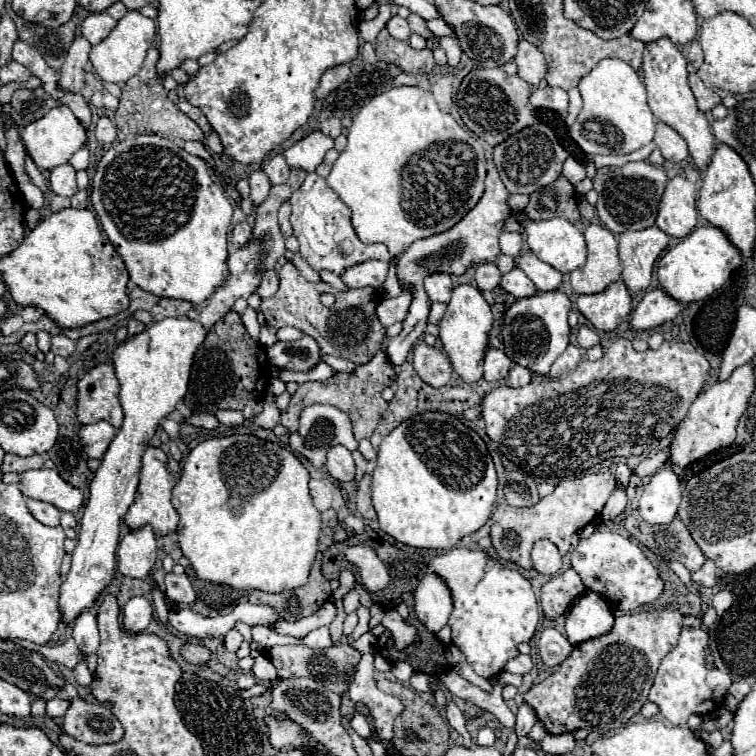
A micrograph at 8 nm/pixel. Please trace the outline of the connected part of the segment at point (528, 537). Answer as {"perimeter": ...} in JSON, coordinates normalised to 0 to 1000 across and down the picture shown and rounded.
{"perimeter":[[[792,624],[782,630],[742,635],[734,651],[716,659],[713,667],[708,669],[679,672],[673,667],[660,667],[649,693],[649,714],[657,733],[668,741],[681,743],[692,754],[702,751],[702,725],[713,712],[729,714],[742,733],[753,733],[755,730],[753,712],[795,680],[795,672],[800,669],[806,653],[813,646],[816,646],[813,632],[806,624]]]}

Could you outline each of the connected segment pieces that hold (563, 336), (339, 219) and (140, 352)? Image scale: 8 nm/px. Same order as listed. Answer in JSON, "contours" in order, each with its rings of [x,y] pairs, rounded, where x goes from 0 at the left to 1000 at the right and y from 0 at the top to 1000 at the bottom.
{"contours":[[[[745,384],[710,386],[700,394],[687,394],[668,415],[663,447],[668,458],[668,468],[681,481],[700,487],[708,495],[724,495],[734,479],[734,474],[753,458],[755,434],[750,429],[750,415],[755,410],[755,397]]],[[[419,228],[406,230],[401,246],[388,254],[382,262],[385,267],[385,299],[388,299],[388,312],[396,317],[398,328],[396,336],[409,347],[414,357],[438,357],[443,362],[451,362],[456,354],[470,352],[475,347],[499,341],[507,347],[515,347],[515,331],[509,323],[488,323],[483,325],[467,299],[464,299],[464,278],[459,270],[440,254],[440,249],[430,241],[427,233]]],[[[216,421],[187,442],[171,444],[149,466],[149,484],[160,508],[157,532],[163,537],[165,556],[142,593],[136,611],[118,643],[118,661],[110,675],[102,722],[94,735],[94,754],[89,767],[81,772],[78,807],[86,823],[97,823],[110,807],[118,807],[152,759],[152,728],[160,706],[157,696],[165,677],[179,664],[187,603],[197,590],[210,558],[231,542],[237,529],[242,529],[255,471],[271,450],[271,442],[274,437],[261,423]]]]}

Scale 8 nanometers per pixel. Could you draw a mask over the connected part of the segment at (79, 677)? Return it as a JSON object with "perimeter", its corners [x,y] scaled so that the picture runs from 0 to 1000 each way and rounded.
{"perimeter":[[[104,878],[104,881],[97,886],[97,894],[99,894],[99,899],[102,899],[104,907],[118,907],[120,899],[123,899],[123,894],[120,894],[120,889],[115,886],[112,878]]]}

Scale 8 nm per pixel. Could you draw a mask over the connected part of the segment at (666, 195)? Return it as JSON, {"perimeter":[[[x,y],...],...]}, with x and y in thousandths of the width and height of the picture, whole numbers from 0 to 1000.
{"perimeter":[[[893,233],[882,241],[877,254],[872,283],[866,299],[880,310],[898,317],[906,315],[922,296],[922,272],[919,272],[919,243],[909,235]]]}

